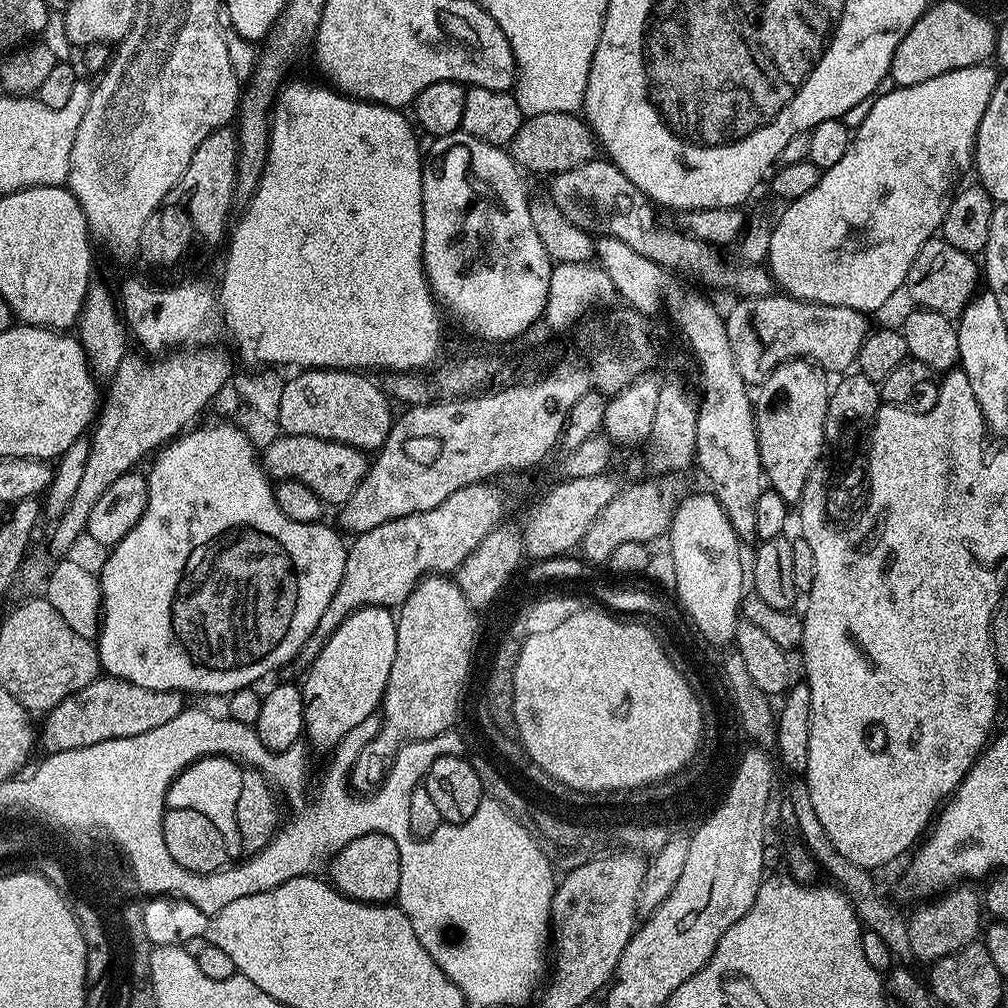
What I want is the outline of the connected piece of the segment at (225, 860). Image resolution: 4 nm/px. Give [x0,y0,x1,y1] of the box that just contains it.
[164,756,245,872]

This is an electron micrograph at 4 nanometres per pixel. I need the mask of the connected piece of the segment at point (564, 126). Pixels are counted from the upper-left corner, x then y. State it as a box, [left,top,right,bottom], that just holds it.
[510,112,598,174]

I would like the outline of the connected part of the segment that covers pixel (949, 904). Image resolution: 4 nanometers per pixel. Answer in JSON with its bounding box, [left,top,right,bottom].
[907,886,982,962]

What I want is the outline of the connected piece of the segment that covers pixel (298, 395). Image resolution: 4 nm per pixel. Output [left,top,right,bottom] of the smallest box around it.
[276,368,394,453]

